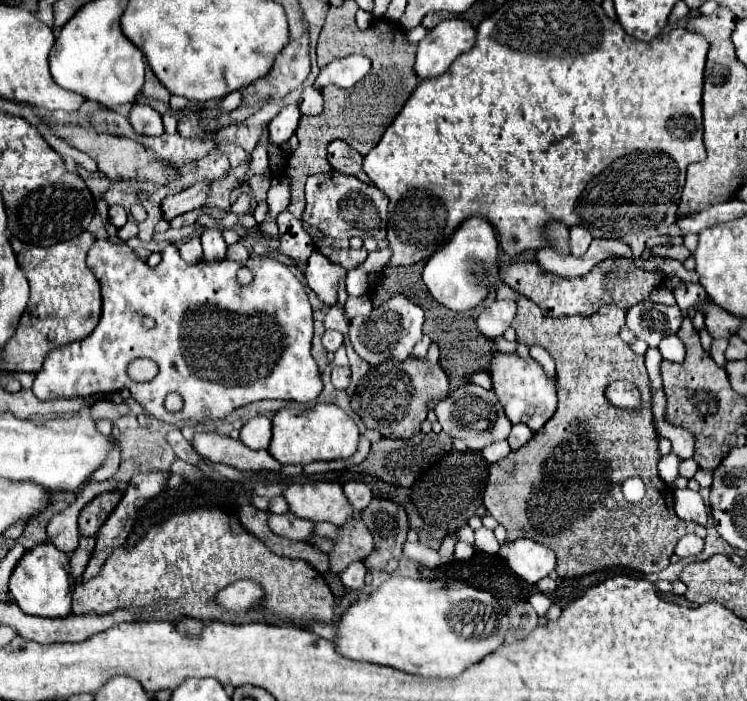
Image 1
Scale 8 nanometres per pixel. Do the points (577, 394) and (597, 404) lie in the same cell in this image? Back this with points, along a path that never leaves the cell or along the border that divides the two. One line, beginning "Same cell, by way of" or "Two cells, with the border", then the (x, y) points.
Same cell, by way of (588, 400)

